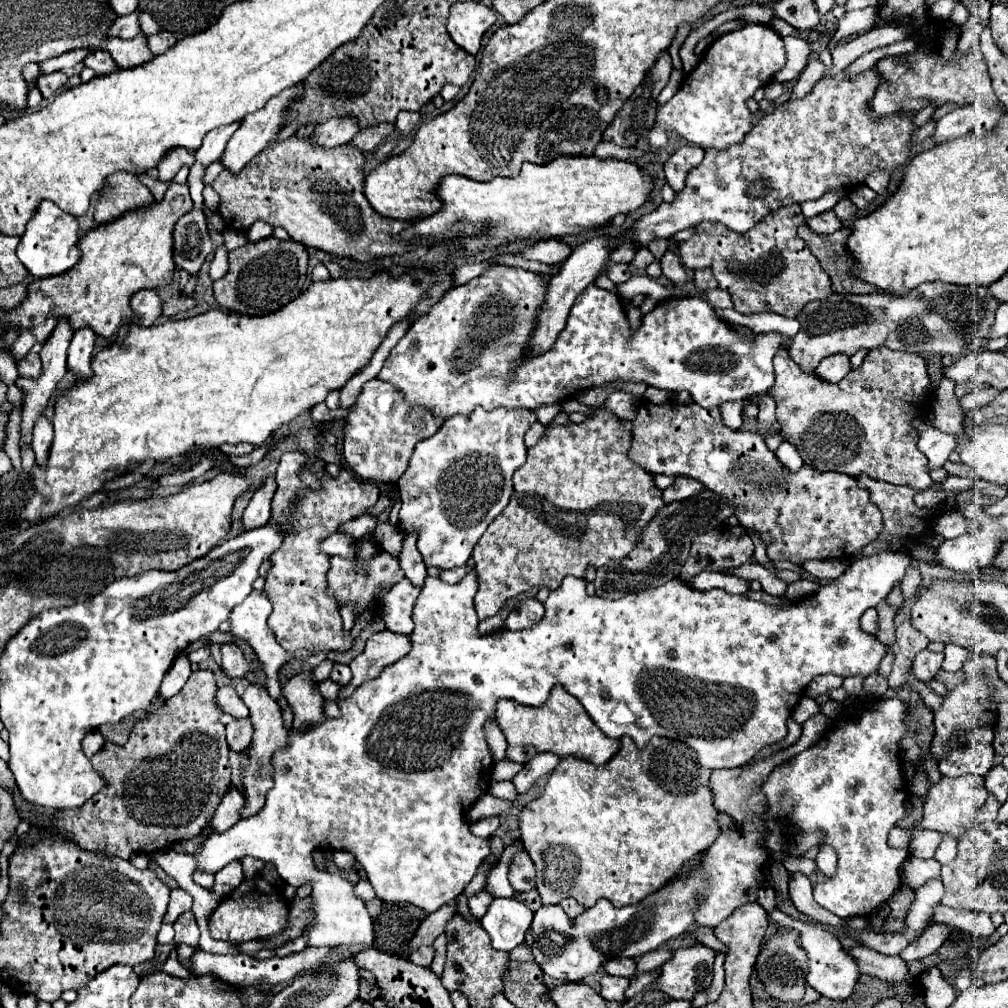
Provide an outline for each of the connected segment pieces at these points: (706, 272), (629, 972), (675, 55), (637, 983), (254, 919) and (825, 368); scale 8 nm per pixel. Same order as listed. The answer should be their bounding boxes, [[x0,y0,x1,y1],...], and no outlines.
[[694,268,718,290],[604,958,636,978],[669,23,692,70],[624,974,658,1000],[208,876,290,944],[816,356,850,384]]

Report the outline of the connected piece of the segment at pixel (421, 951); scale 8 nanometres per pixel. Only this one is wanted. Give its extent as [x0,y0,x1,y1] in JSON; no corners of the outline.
[410,946,434,966]

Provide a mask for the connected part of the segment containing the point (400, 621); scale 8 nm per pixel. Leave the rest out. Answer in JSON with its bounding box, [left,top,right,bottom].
[378,580,420,634]

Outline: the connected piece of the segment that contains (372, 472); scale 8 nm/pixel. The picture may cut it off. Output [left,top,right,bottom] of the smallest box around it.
[342,380,444,482]

